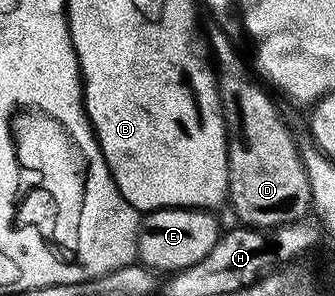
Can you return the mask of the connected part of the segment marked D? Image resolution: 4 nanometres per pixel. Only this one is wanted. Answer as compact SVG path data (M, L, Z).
M208 25L205 30L205 41L210 57L213 59L215 79L219 85L219 102L223 105L223 119L227 121L227 167L229 168L229 184L227 196L229 206L235 209L242 225L256 230L271 230L274 226L284 226L290 222L298 222L308 217L311 205L311 189L309 188L309 172L305 172L305 164L301 160L299 142L291 135L285 119L279 115L275 102L258 86L252 67L243 63L241 55L235 51L232 35L226 34L219 26Z

